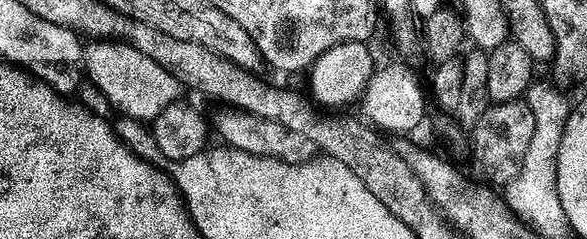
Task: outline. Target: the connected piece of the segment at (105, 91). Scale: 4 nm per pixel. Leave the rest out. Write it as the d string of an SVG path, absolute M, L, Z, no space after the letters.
M103 37L97 43L88 42L85 47L85 75L113 106L119 110L120 116L136 119L138 121L154 121L165 108L180 98L179 89L181 89L180 79L175 76L175 72L168 71L140 50L134 42L114 43L111 37Z

